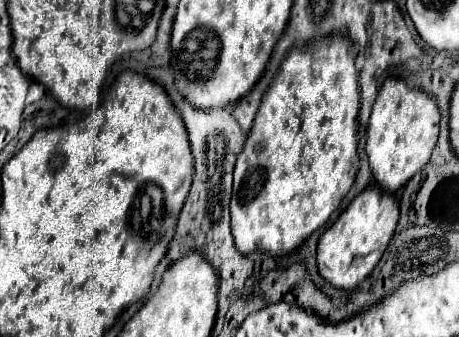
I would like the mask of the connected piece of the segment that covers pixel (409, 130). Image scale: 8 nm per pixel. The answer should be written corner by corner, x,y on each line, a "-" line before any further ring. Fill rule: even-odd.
390,77
384,81
378,99
372,105
366,131
366,155
380,189
386,193
398,193
416,173
424,169
438,141
438,121
440,113
434,97
408,87
402,79

